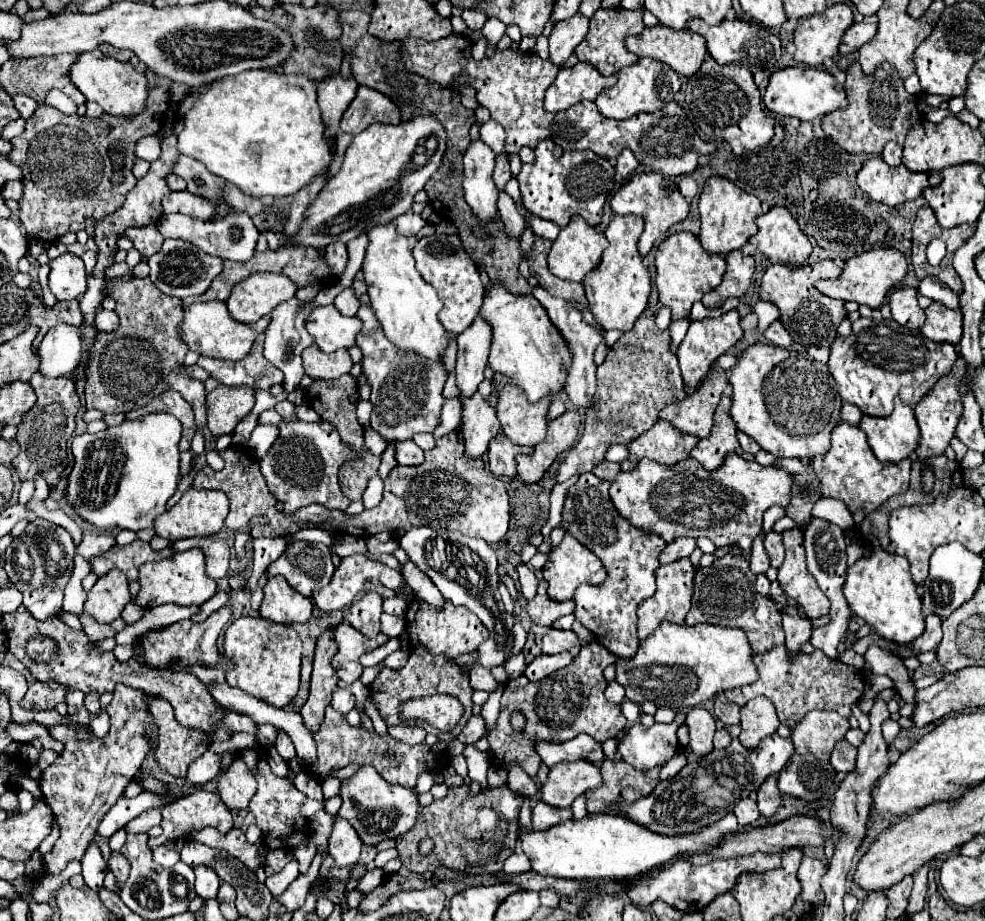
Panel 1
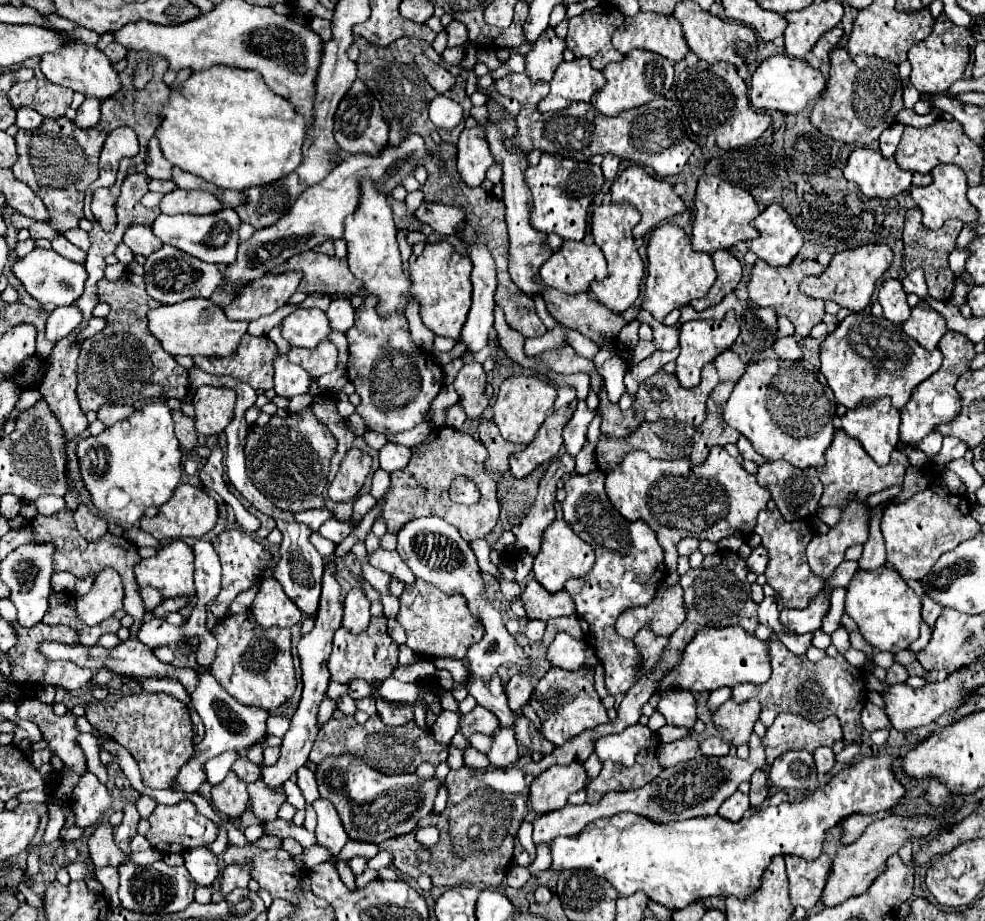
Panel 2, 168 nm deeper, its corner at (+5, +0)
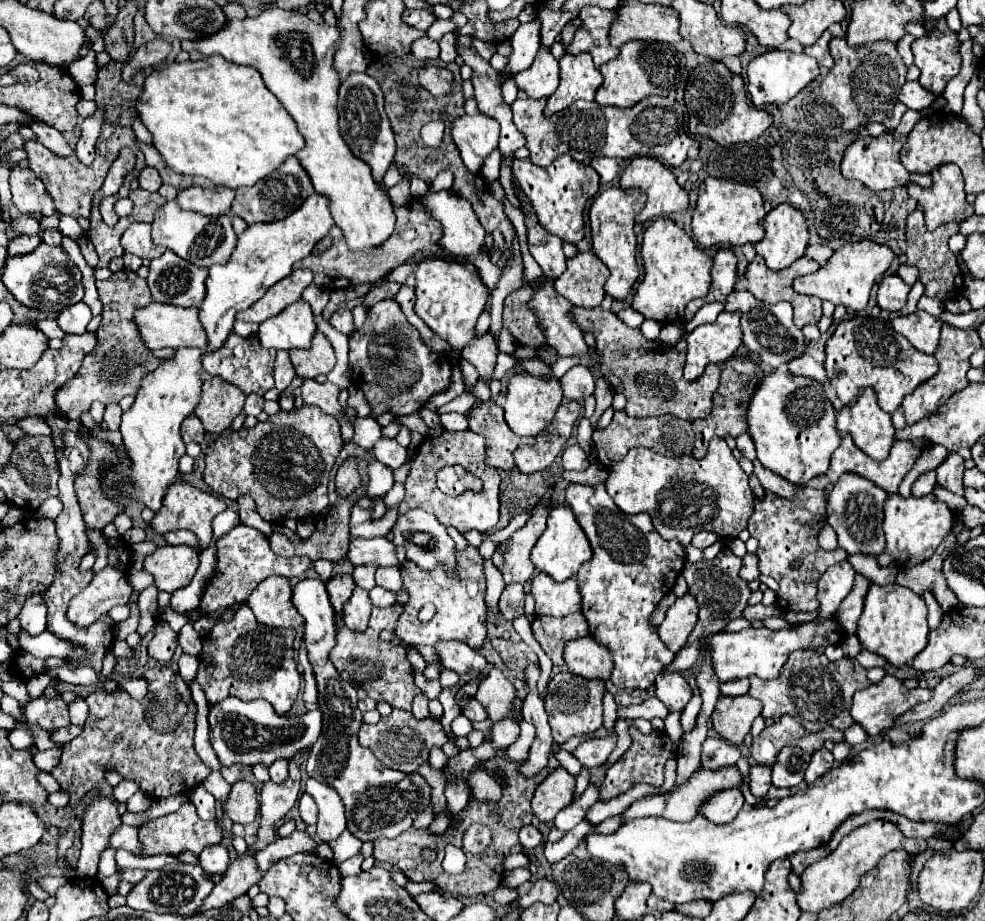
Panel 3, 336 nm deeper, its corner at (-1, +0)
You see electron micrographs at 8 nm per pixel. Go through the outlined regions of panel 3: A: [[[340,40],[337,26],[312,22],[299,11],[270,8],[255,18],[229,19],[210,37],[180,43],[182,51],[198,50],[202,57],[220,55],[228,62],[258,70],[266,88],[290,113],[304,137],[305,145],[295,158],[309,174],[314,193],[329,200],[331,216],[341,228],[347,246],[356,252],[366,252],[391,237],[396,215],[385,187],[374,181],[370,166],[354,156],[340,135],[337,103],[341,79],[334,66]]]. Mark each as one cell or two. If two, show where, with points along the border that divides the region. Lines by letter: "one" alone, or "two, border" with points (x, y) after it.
A: one

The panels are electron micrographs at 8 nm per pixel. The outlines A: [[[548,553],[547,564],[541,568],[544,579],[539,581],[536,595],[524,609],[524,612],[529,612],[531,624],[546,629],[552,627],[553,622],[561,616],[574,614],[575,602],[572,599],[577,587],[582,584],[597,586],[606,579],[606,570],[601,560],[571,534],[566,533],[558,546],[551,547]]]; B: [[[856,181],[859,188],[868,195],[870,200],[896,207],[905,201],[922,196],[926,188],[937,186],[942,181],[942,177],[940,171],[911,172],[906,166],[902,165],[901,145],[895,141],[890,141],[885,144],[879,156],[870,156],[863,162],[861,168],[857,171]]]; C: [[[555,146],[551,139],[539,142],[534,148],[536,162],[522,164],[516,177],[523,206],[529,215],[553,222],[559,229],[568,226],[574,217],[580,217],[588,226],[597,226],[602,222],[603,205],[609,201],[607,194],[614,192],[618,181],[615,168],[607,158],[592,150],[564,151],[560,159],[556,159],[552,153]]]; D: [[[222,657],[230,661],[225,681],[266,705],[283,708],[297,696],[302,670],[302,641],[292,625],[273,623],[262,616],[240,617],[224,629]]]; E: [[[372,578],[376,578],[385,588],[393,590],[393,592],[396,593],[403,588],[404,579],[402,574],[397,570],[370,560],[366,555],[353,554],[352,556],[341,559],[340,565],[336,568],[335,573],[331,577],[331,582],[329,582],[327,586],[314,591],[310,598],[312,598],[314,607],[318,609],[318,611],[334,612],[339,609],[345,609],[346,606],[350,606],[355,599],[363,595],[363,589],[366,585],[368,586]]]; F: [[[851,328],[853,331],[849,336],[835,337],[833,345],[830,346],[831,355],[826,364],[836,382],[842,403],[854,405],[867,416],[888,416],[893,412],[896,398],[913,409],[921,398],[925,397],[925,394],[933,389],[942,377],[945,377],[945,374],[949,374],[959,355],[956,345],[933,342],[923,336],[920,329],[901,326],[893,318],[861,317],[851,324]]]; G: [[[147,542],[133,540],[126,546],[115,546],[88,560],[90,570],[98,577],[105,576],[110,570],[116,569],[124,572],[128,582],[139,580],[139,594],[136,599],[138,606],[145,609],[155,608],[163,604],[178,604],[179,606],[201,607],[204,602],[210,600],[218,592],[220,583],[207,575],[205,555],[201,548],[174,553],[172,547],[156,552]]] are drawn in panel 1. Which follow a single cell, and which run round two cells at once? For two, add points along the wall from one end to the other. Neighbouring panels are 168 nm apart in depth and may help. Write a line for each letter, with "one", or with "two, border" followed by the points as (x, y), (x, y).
A: two, border (544, 579), (547, 585), (546, 592), (553, 599), (558, 601), (571, 600)
B: two, border (879, 156), (891, 166), (901, 165)
C: one
D: one
E: one
F: one
G: two, border (173, 553), (162, 559), (143, 563), (138, 568), (138, 578)

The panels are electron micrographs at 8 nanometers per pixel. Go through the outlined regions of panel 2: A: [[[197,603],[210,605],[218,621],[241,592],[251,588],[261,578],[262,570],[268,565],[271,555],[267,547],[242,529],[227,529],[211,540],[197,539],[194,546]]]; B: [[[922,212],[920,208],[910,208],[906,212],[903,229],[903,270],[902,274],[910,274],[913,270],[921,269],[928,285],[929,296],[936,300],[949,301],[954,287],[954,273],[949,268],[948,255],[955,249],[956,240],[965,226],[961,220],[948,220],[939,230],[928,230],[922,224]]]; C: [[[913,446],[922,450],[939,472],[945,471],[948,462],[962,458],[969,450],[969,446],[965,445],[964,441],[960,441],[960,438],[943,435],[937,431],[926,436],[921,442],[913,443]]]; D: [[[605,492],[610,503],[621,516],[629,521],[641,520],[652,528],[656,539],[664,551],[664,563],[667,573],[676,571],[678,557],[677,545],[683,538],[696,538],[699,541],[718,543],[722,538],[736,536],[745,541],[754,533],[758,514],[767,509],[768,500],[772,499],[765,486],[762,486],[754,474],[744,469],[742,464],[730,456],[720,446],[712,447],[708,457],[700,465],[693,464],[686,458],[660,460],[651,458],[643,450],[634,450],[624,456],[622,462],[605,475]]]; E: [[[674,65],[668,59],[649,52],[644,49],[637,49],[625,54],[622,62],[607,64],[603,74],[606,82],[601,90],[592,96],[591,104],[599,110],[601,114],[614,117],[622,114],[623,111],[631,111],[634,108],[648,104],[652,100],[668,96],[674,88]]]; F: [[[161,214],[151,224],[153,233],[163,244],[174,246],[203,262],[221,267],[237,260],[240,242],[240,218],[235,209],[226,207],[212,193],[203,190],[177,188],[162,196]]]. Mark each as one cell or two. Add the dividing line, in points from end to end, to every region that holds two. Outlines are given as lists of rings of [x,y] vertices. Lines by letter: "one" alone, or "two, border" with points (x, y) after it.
A: two, border (210, 540), (220, 565), (220, 589), (210, 605)
B: one
C: two, border (943, 435), (939, 452), (932, 461)
D: one
E: one
F: two, border (223, 205), (219, 210), (206, 214), (185, 212), (174, 214), (161, 213)

